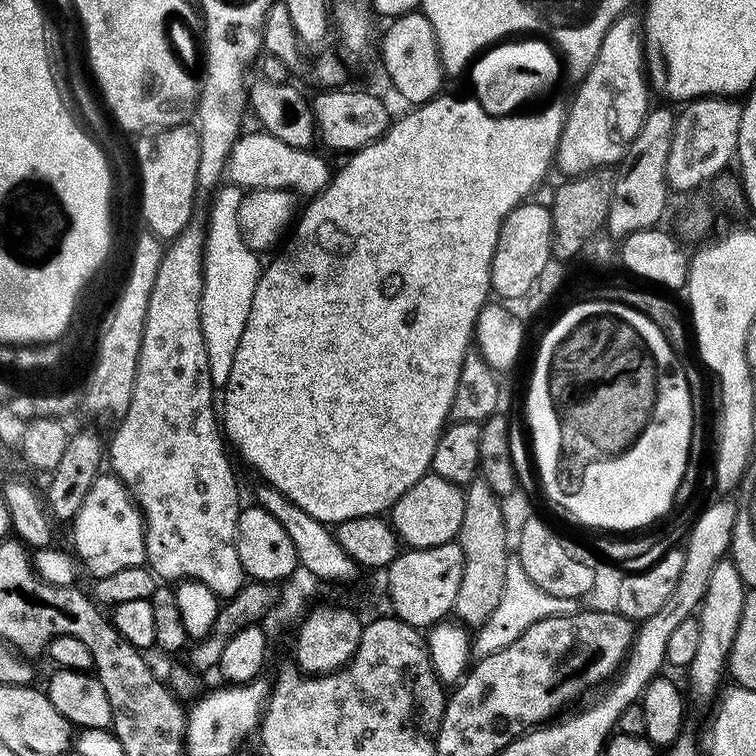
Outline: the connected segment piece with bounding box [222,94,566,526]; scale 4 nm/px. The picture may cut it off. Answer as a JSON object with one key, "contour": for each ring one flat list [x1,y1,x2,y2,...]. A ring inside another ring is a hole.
{"contour":[[447,94,435,96,430,102,413,107,408,110,401,120,393,119,380,140,366,145,362,149,353,151,348,161,340,168,340,173,333,175,328,181,328,185,303,205,298,219,294,224,296,233,292,236,292,241,284,248,281,256,276,256,272,261,267,261,266,267,261,271,260,281,254,290,254,302,250,302,250,318,246,318,246,330,242,330,242,342,238,342,238,350,234,350,234,366,230,366,230,378,223,384,224,408,222,404,222,432,226,437,227,443,240,451,240,456,260,475,259,479,265,484,271,484,273,488,282,490,290,502,294,502,306,514,318,518,323,524,335,526,350,518,362,518,363,516,378,516,387,513,414,482,418,482,424,476,429,475,434,450,438,446,438,438,443,434,446,425,452,415,452,403,454,402,454,390,458,390,458,374,462,370,462,362,466,354,470,351,470,345,474,340,476,331,476,319,484,305,489,303,492,283,490,282,490,266,494,258,494,250,498,246,498,234,502,230,502,222,518,205,525,203,545,183,549,178,548,171,553,171,556,159,556,147,562,138,562,126,564,125,565,109,552,108,544,112,543,116,528,117,528,119,518,120,492,120,484,115,484,112,477,108,471,101,452,100]]}

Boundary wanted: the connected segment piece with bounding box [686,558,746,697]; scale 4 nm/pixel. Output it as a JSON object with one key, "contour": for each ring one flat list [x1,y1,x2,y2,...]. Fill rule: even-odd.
{"contour":[[726,558,718,562,718,566,714,566,714,571,710,573,710,582,706,586,706,594,698,609,698,654,694,654,694,662,686,669,688,680,692,683,692,692,696,696,715,697,721,691,720,679,725,679,728,655,742,622,745,591,744,580,738,574,738,566,734,566,732,559]]}

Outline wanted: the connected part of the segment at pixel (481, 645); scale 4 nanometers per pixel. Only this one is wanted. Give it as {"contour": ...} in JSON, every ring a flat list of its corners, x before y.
{"contour":[[515,552,509,553,502,599,498,602,498,607,494,610,491,618,475,633,471,646,472,660,481,660,487,654,492,654,494,650,504,649,511,642,514,642,515,638,522,634,522,631,528,629,534,622,541,621,542,618,568,615,577,611,577,608,577,601,558,598,556,595,546,594,545,591,542,591,527,577,520,556]]}

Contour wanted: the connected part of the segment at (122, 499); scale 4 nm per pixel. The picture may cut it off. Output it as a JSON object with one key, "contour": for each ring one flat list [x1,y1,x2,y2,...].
{"contour":[[100,474,97,477,90,486,81,509,70,521,71,547,74,549,75,559,92,578,106,578,106,574,114,574,117,570,127,570,129,566,145,563,144,517,128,495,126,485,115,474,107,475]]}

